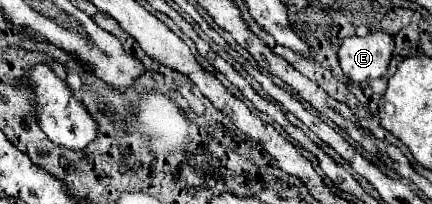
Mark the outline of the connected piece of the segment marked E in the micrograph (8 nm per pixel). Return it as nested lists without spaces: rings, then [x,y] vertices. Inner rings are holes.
[[[369,32],[365,38],[349,36],[339,48],[339,62],[349,82],[367,86],[369,80],[383,78],[393,58],[393,36]]]

